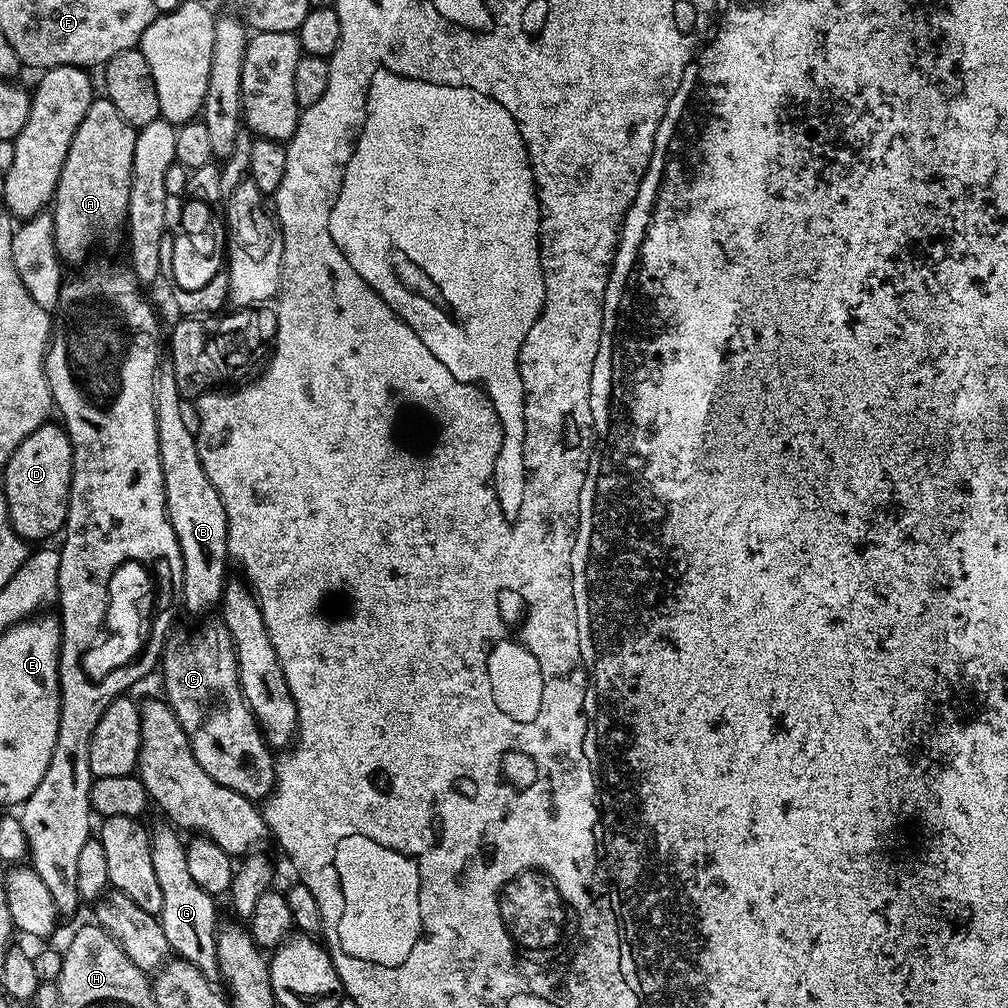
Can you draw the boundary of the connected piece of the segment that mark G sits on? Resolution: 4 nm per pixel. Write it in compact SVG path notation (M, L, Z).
M175 827L152 828L150 839L152 842L152 861L154 862L154 874L158 878L158 886L162 886L162 910L159 914L160 925L162 930L166 930L166 942L169 949L179 959L192 963L205 976L212 978L219 973L219 962L216 957L216 937L218 931L218 921L216 922L216 904L213 893L202 890L198 882L194 882L190 870L186 866L186 854L184 853L186 844L182 839L181 833Z

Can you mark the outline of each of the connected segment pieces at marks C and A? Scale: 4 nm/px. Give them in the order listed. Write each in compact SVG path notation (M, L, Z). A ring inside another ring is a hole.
M223 619L208 620L191 636L173 631L164 642L163 699L174 710L186 738L198 758L198 766L222 786L253 802L263 802L276 787L273 749L260 733L260 723L242 694L236 647Z
M107 98L93 99L90 110L86 110L86 118L78 122L50 208L54 242L61 261L76 265L87 261L92 243L103 232L116 232L119 228L121 231L125 227L136 136L137 129L118 114L114 102Z

